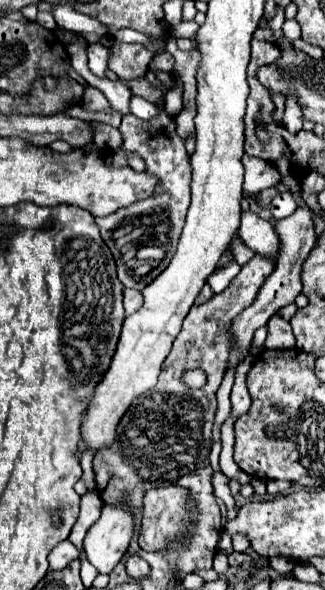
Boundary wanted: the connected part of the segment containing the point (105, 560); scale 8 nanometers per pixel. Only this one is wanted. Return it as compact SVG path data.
M105 504L99 520L89 528L83 540L83 550L99 574L109 574L127 552L131 538L133 516L127 506Z

